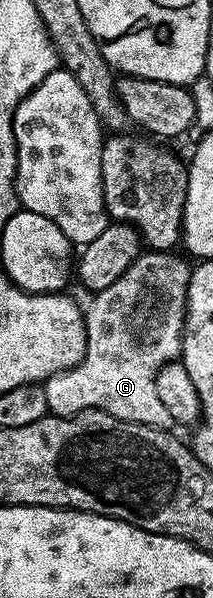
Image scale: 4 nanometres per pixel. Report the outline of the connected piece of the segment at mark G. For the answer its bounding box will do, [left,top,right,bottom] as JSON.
[43,251,191,429]

